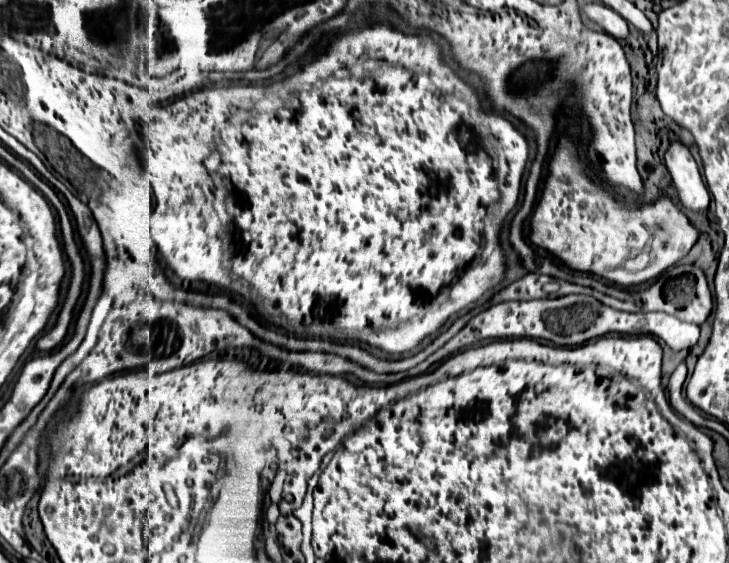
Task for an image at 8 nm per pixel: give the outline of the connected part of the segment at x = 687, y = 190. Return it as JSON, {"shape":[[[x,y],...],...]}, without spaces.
{"shape":[[[672,142],[666,150],[666,168],[672,176],[672,184],[678,192],[678,200],[684,204],[684,208],[692,212],[702,212],[708,208],[710,194],[702,182],[700,170],[690,154],[690,150],[682,142]]]}

